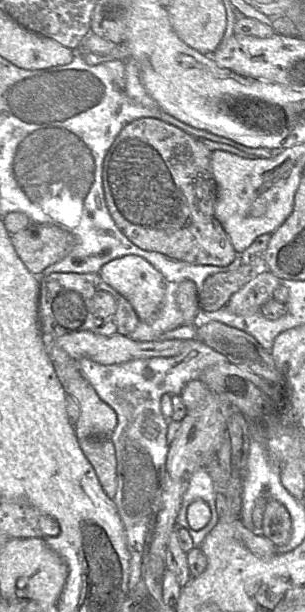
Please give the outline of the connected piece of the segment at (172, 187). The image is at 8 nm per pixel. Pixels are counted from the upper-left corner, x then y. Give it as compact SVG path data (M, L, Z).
M141 118L127 124L116 137L110 147L103 164L103 189L107 208L116 226L136 246L143 250L157 252L166 257L194 265L227 266L238 254L231 241L217 220L214 213L217 197L217 184L211 170L211 153L202 142L203 138L195 138L174 125L155 118Z

